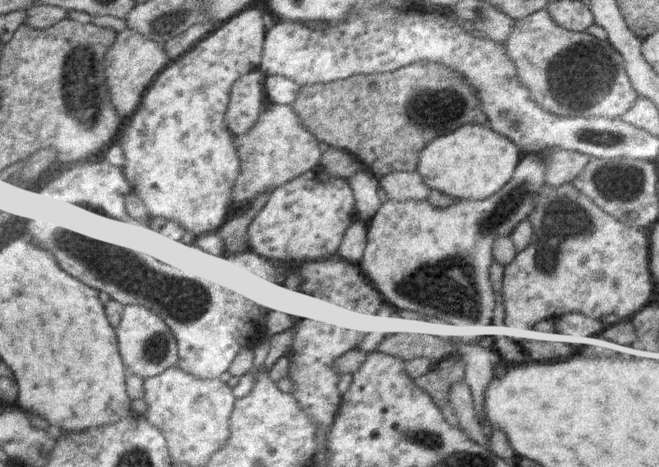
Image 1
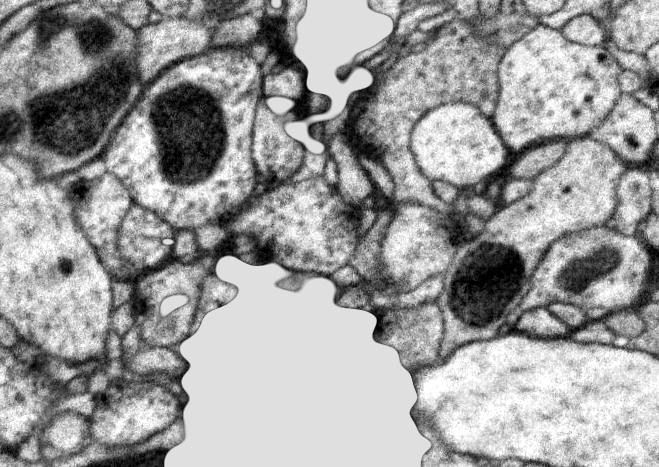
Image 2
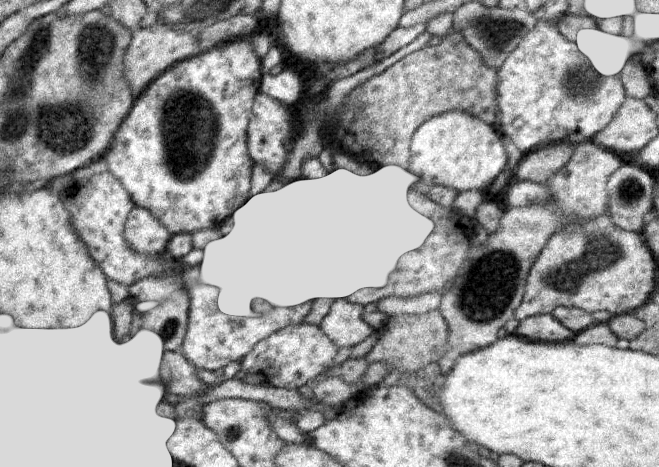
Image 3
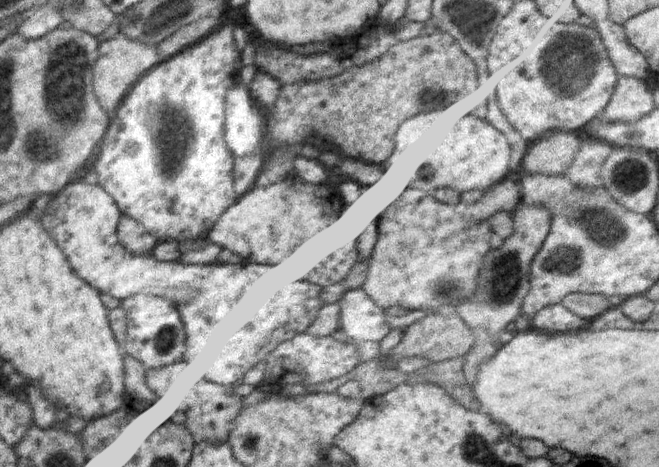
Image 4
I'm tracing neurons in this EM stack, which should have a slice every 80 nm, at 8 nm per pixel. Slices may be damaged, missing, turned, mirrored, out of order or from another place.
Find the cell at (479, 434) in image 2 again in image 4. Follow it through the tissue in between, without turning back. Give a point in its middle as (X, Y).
(658, 406)

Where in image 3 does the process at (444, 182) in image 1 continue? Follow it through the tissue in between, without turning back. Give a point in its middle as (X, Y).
(455, 150)

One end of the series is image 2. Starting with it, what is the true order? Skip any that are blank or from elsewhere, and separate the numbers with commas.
2, 3, 4, 1

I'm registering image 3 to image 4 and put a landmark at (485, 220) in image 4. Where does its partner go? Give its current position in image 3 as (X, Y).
(477, 225)

